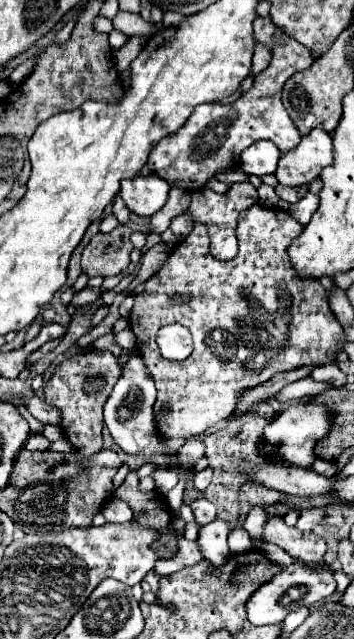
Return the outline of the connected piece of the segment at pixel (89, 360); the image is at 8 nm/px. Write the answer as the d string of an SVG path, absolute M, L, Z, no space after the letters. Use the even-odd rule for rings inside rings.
M87 351L61 363L57 373L44 385L45 401L59 409L61 429L67 441L85 457L102 449L103 405L109 399L117 377L121 377L121 365L111 351Z

